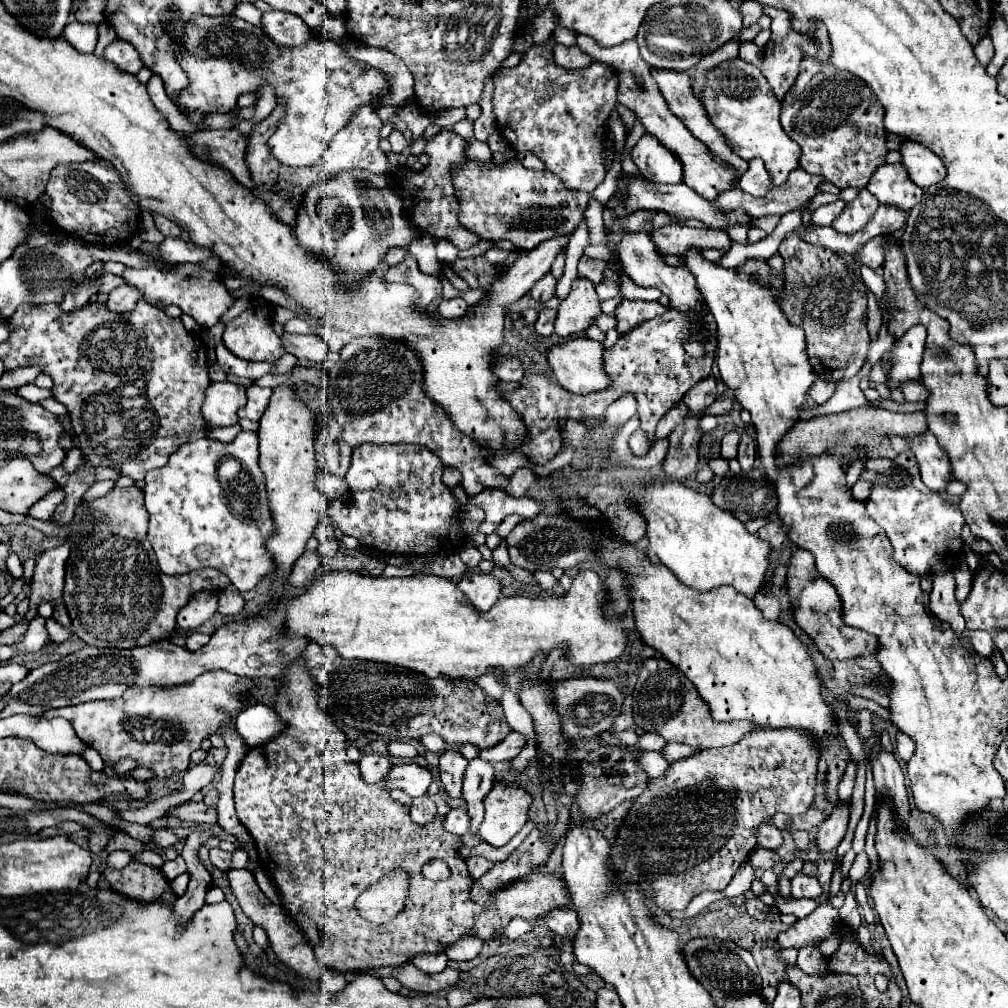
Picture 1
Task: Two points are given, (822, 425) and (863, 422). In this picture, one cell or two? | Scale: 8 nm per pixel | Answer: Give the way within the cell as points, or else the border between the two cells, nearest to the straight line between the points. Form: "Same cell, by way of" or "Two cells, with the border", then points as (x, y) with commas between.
Same cell, by way of (843, 425)

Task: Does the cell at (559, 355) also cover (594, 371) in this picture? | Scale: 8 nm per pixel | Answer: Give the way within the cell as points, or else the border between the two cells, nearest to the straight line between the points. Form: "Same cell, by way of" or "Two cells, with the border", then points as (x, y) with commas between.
Same cell, by way of (592, 373)

